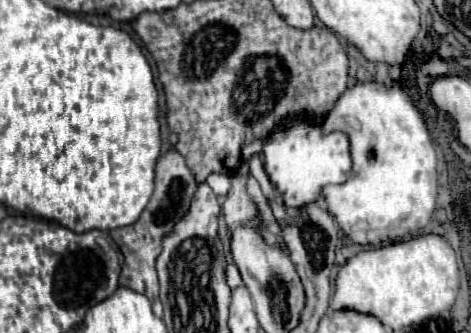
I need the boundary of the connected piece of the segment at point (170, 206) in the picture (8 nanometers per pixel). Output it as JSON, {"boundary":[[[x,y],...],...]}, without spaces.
{"boundary":[[[170,147],[156,165],[156,187],[154,187],[154,193],[152,193],[148,205],[144,207],[140,219],[130,227],[118,227],[118,229],[110,231],[112,239],[120,245],[122,253],[126,257],[122,273],[120,273],[122,287],[134,289],[134,291],[146,295],[150,301],[158,299],[158,277],[156,277],[154,263],[158,259],[158,253],[162,251],[162,237],[166,237],[166,233],[172,233],[174,225],[188,213],[196,187],[198,185],[196,185],[194,173],[188,169],[186,159],[174,147]]]}

